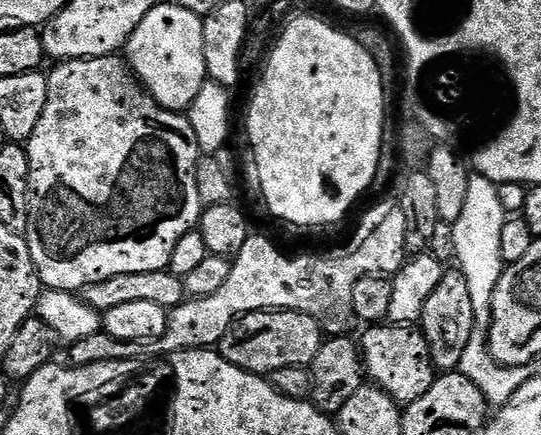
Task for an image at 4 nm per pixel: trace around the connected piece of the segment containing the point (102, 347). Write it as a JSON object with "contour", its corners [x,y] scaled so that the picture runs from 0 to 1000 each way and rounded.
{"contour":[[[738,457],[710,460],[695,469],[665,506],[658,536],[638,570],[623,579],[577,579],[571,589],[530,589],[510,572],[503,552],[462,538],[455,566],[429,598],[425,639],[388,685],[342,687],[338,699],[311,717],[307,768],[290,782],[266,789],[226,786],[201,763],[183,761],[152,777],[124,802],[126,818],[142,846],[174,832],[205,828],[272,828],[311,823],[320,809],[353,800],[397,802],[407,779],[429,754],[429,743],[457,717],[523,713],[579,726],[591,745],[593,766],[606,772],[641,772],[660,743],[654,722],[654,648],[671,634],[730,630],[747,607],[750,575],[750,492]]]}

